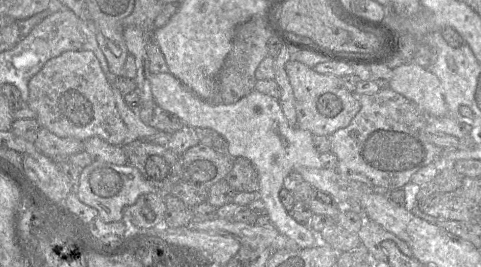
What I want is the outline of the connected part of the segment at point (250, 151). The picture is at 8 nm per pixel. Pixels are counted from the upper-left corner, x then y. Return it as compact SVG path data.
M170 72L151 74L150 87L157 109L178 117L192 128L211 128L227 142L231 158L243 157L255 167L259 176L259 197L264 202L273 226L294 240L300 249L314 246L313 230L299 224L284 208L279 192L288 175L298 167L322 168L320 154L314 146L314 135L299 127L290 126L279 100L253 90L233 104L213 104L194 94Z

